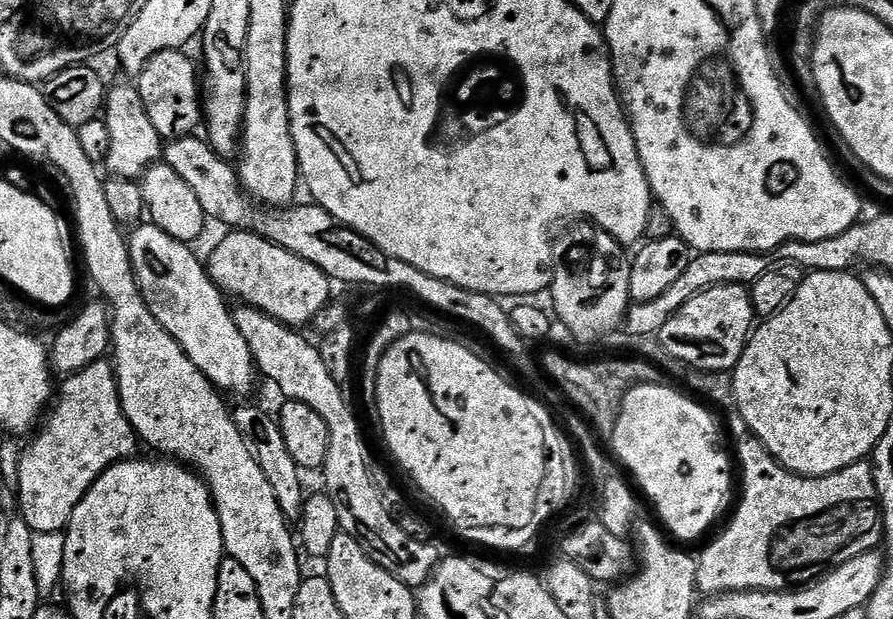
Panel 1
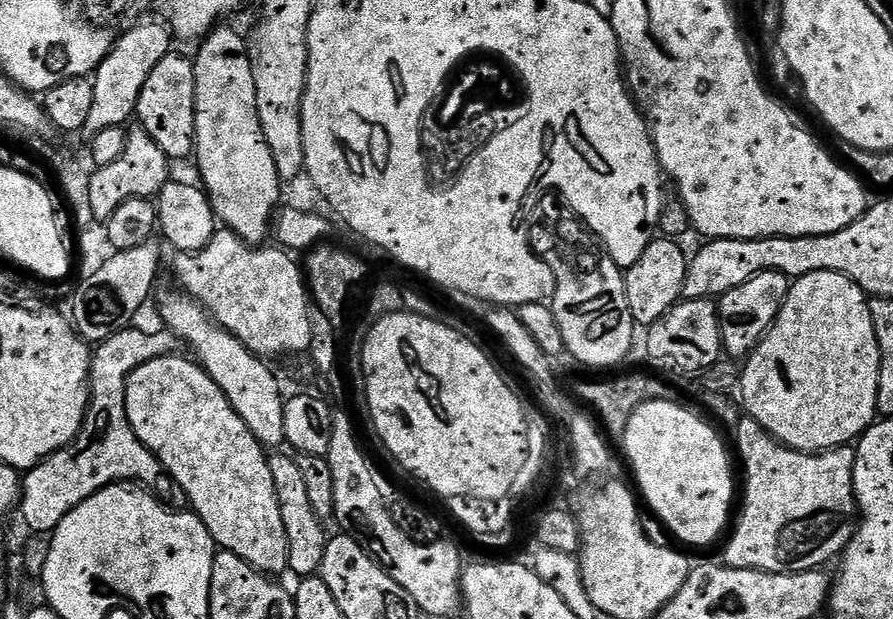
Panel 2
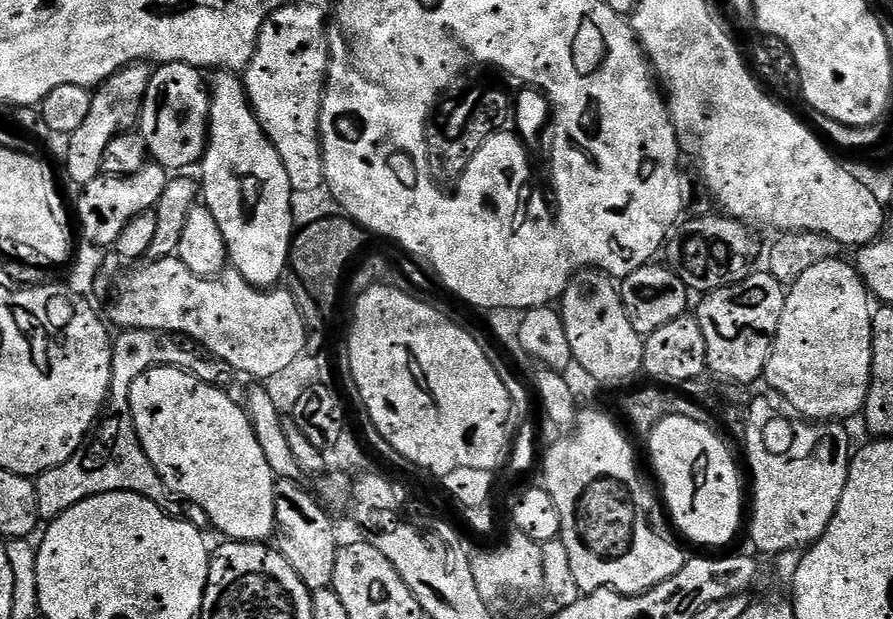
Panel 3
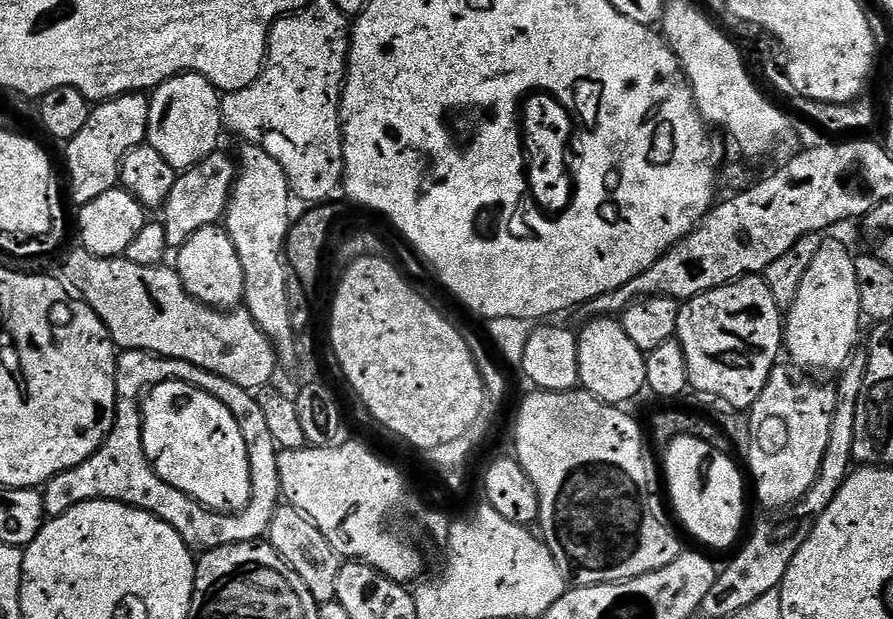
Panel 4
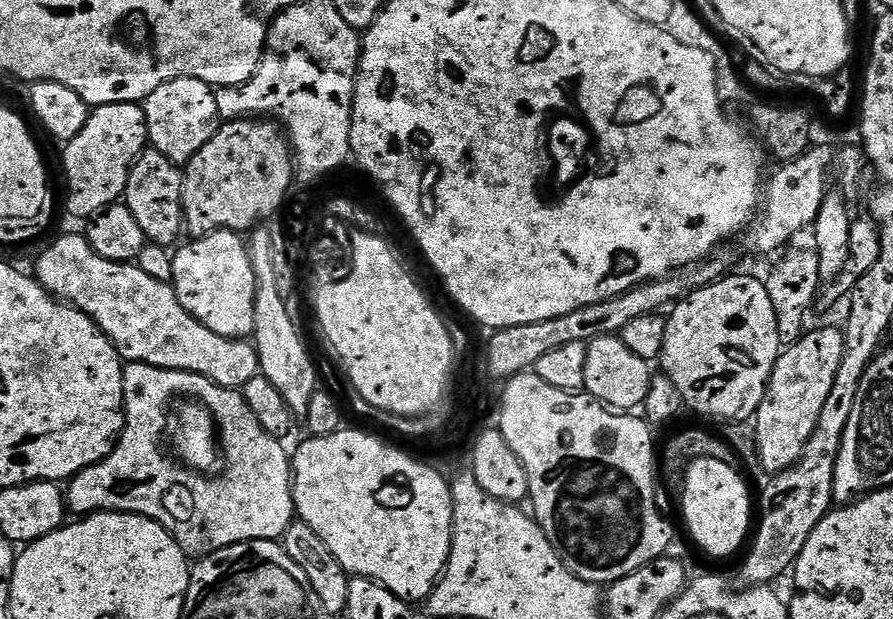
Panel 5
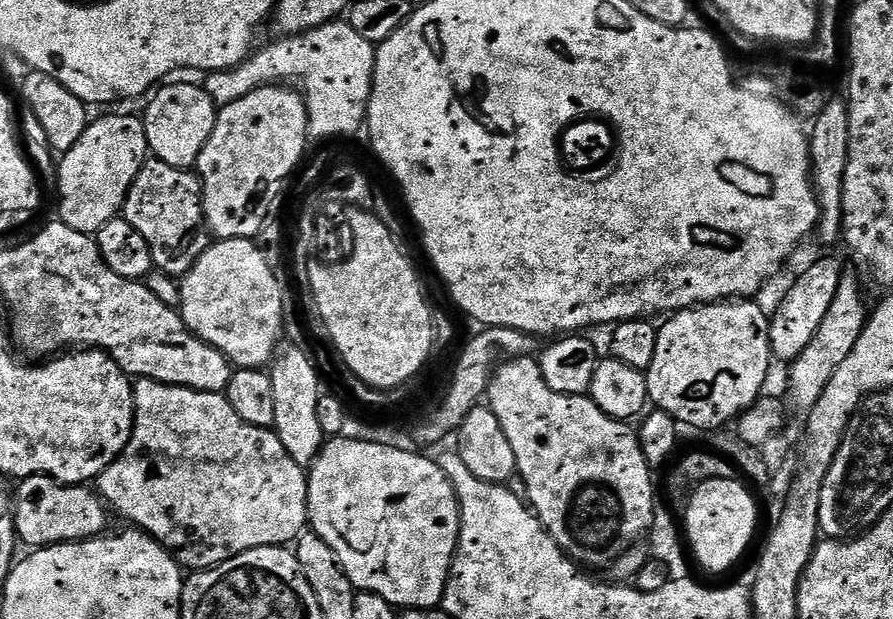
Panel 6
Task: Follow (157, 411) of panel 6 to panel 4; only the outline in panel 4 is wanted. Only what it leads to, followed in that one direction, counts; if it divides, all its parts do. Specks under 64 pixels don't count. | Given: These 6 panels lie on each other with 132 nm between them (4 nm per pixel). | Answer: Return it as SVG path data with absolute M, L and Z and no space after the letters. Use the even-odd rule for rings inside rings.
M124 350L116 357L116 421L110 434L104 439L104 445L86 462L66 470L43 485L44 510L49 517L60 516L66 510L78 506L87 500L113 500L119 504L128 504L131 508L141 508L157 516L162 522L174 526L186 542L186 546L203 554L221 548L227 544L246 544L256 542L267 533L276 509L282 503L278 458L281 449L274 442L274 434L262 414L259 399L249 389L234 386L218 374L210 374L190 362L182 362L165 356L154 356L151 352ZM167 380L187 380L206 394L218 398L226 410L234 414L246 438L248 457L252 463L252 497L240 512L215 512L214 509L200 504L193 496L174 490L152 468L152 463L144 453L142 430L142 400L147 389Z

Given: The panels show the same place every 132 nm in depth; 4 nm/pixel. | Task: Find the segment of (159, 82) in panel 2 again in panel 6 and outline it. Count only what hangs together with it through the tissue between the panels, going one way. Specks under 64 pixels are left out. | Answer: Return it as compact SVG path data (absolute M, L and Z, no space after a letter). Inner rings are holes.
M168 82L157 87L148 109L142 112L146 142L149 153L155 159L166 162L166 166L192 170L195 169L198 154L202 154L202 146L206 146L206 142L210 142L210 134L214 134L218 106L199 83L172 83Z

